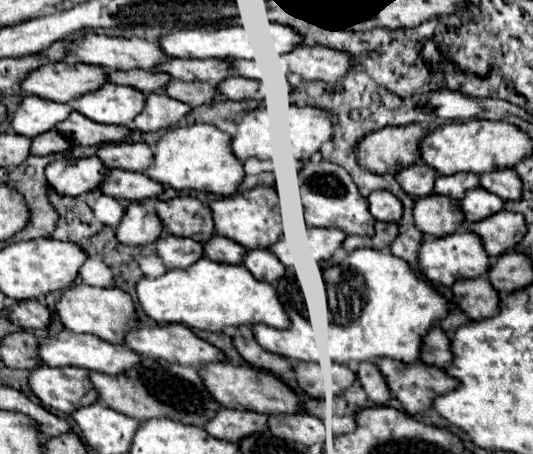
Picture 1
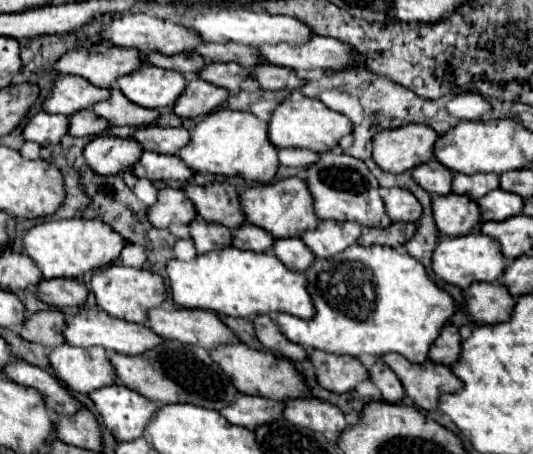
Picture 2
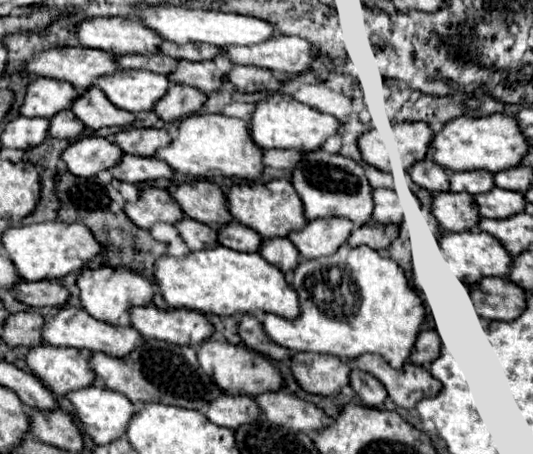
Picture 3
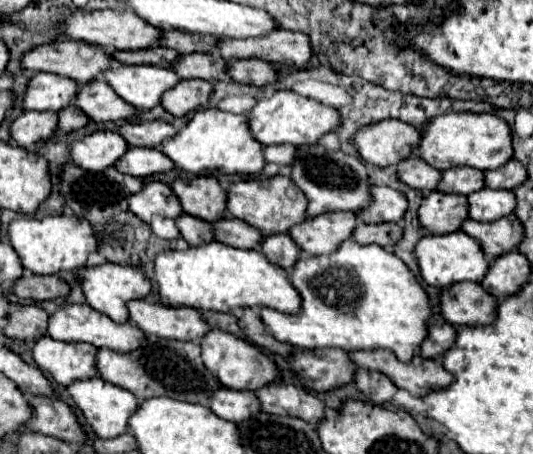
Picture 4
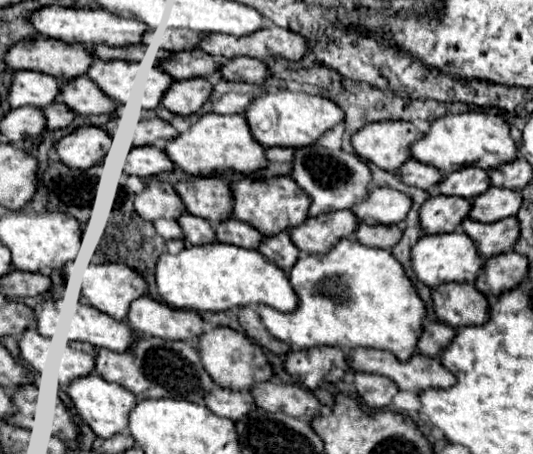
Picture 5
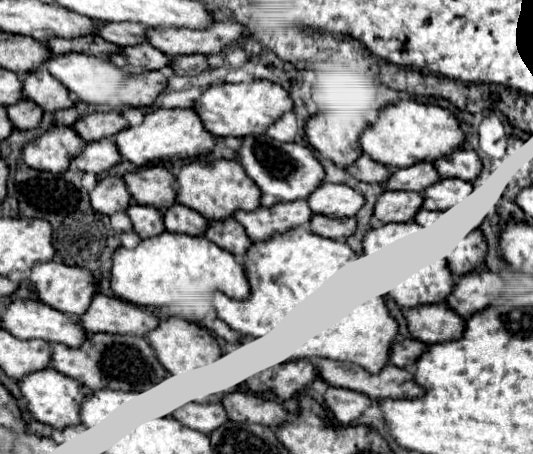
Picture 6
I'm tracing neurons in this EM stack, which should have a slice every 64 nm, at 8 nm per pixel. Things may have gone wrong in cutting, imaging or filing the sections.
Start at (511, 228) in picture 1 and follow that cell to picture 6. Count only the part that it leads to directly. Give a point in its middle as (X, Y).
(463, 253)

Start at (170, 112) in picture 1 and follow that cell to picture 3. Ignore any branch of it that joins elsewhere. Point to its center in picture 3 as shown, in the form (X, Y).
(182, 100)

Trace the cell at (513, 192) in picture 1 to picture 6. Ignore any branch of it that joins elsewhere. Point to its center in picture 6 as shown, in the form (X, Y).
(465, 164)

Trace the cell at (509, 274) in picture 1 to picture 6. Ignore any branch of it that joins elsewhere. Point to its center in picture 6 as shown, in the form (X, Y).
(475, 292)

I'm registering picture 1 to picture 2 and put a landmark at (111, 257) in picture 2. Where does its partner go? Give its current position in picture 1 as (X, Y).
(66, 275)

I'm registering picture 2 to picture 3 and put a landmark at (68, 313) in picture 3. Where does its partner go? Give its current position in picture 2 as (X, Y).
(79, 310)

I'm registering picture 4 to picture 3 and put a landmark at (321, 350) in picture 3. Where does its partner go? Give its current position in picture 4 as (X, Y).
(332, 347)

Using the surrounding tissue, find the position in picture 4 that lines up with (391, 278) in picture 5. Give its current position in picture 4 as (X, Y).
(388, 277)

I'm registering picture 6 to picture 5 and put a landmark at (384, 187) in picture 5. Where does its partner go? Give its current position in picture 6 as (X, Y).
(344, 185)

